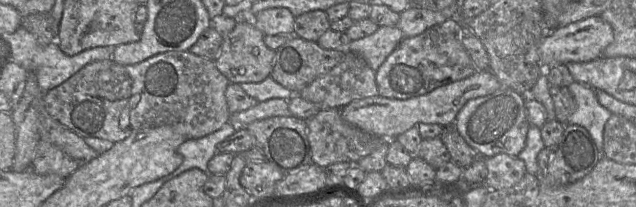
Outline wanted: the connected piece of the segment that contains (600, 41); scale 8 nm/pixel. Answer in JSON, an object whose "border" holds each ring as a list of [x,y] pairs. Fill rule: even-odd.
{"border":[[[591,16],[573,22],[566,26],[557,27],[548,32],[539,44],[539,56],[544,67],[548,68],[569,62],[589,62],[603,55],[604,49],[614,40],[611,25],[598,16]]]}

